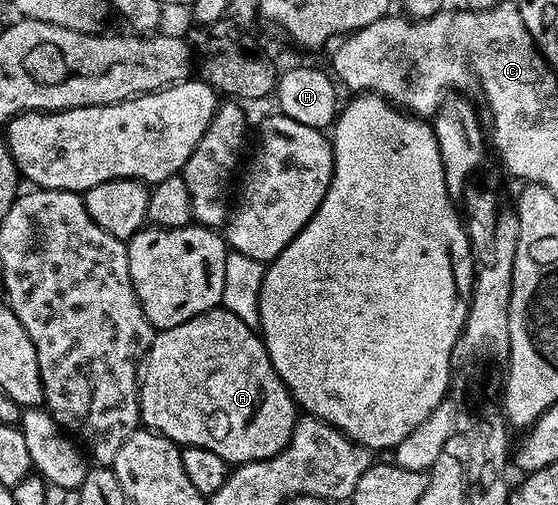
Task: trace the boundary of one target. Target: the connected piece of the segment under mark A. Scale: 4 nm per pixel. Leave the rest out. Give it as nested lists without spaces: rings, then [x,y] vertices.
[[[222,309],[207,311],[156,334],[141,363],[137,398],[139,417],[146,430],[164,435],[180,448],[210,449],[228,465],[261,461],[285,449],[297,418],[296,401],[277,369],[273,369],[260,332]]]

